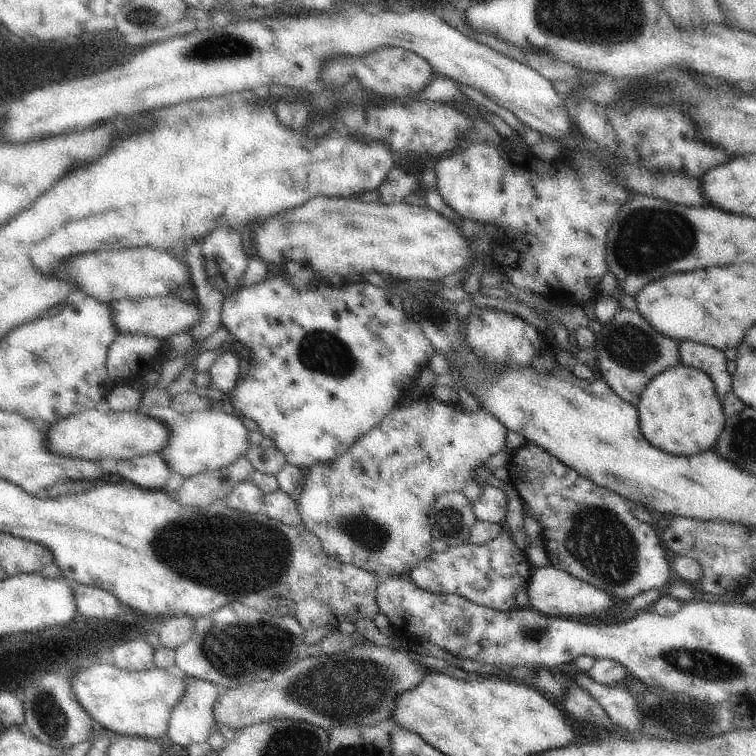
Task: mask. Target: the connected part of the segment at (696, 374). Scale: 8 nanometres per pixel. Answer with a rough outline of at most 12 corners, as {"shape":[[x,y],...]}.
{"shape":[[682,364],[636,407],[644,438],[674,456],[713,450],[727,419],[710,376]]}

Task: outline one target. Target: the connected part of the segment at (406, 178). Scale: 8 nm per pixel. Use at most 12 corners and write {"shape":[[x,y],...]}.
{"shape":[[392,168],[378,189],[380,204],[420,192],[418,174]]}

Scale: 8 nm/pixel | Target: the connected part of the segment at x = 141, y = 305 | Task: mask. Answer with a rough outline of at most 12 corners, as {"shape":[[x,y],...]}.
{"shape":[[171,294],[110,303],[119,335],[166,340],[198,326],[198,302]]}

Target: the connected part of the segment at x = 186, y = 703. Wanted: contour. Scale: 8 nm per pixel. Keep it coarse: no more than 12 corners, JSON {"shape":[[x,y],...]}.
{"shape":[[188,677],[167,734],[184,748],[214,732],[214,683]]}

